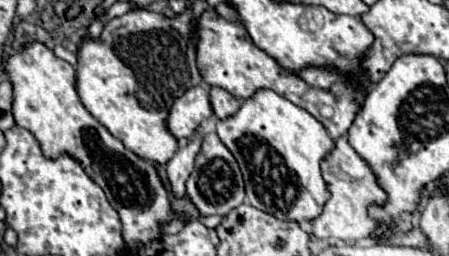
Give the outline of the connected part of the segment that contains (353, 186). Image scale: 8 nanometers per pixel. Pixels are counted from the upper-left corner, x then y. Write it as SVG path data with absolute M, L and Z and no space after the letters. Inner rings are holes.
M341 136L335 140L333 150L321 160L321 172L329 190L329 200L323 206L321 216L311 220L311 232L317 238L335 238L335 240L361 240L373 236L373 230L381 226L377 220L371 220L367 216L369 204L383 204L385 192L375 182L373 172L369 166L355 154L355 150L349 146L347 138Z

